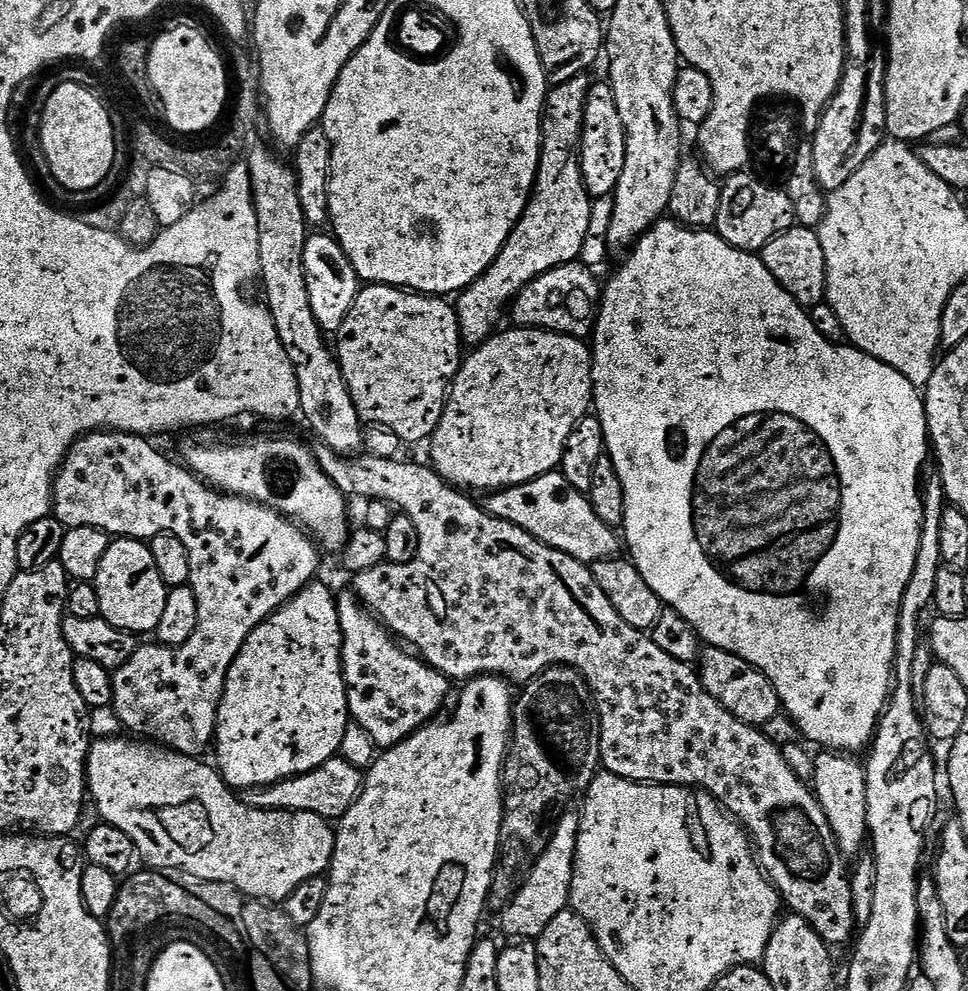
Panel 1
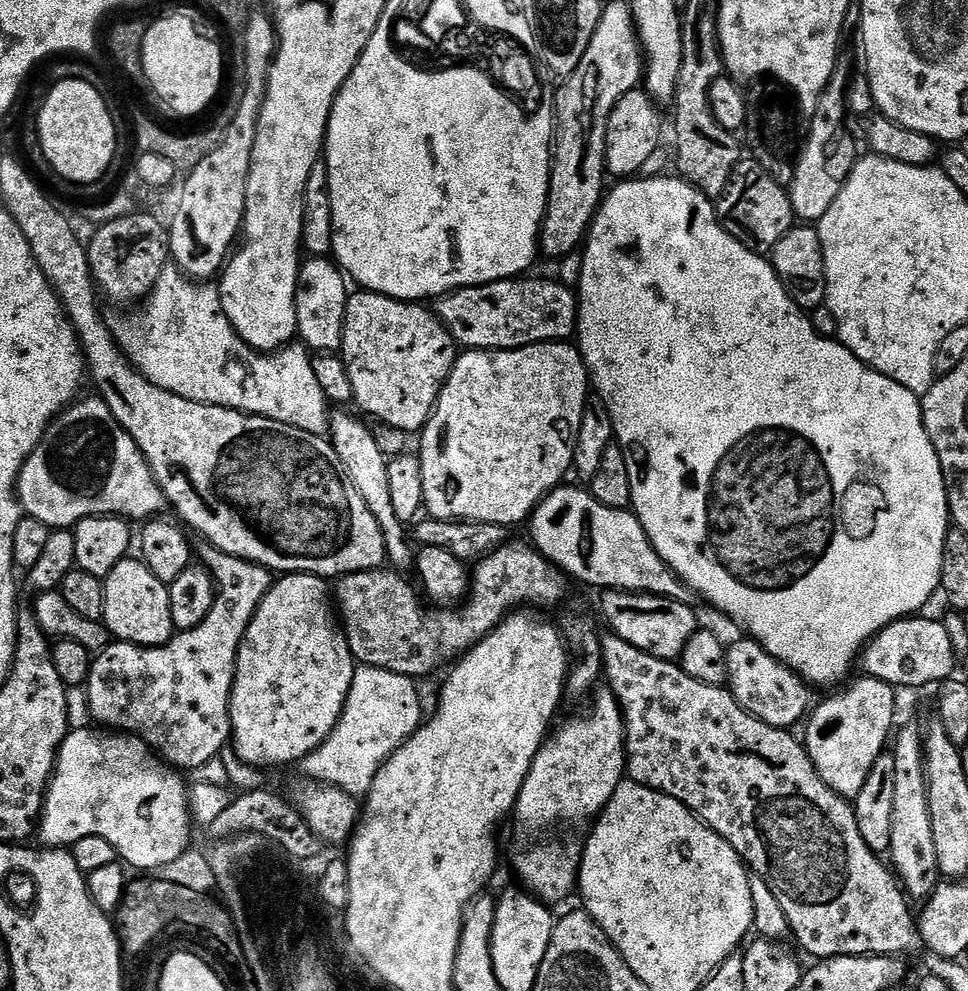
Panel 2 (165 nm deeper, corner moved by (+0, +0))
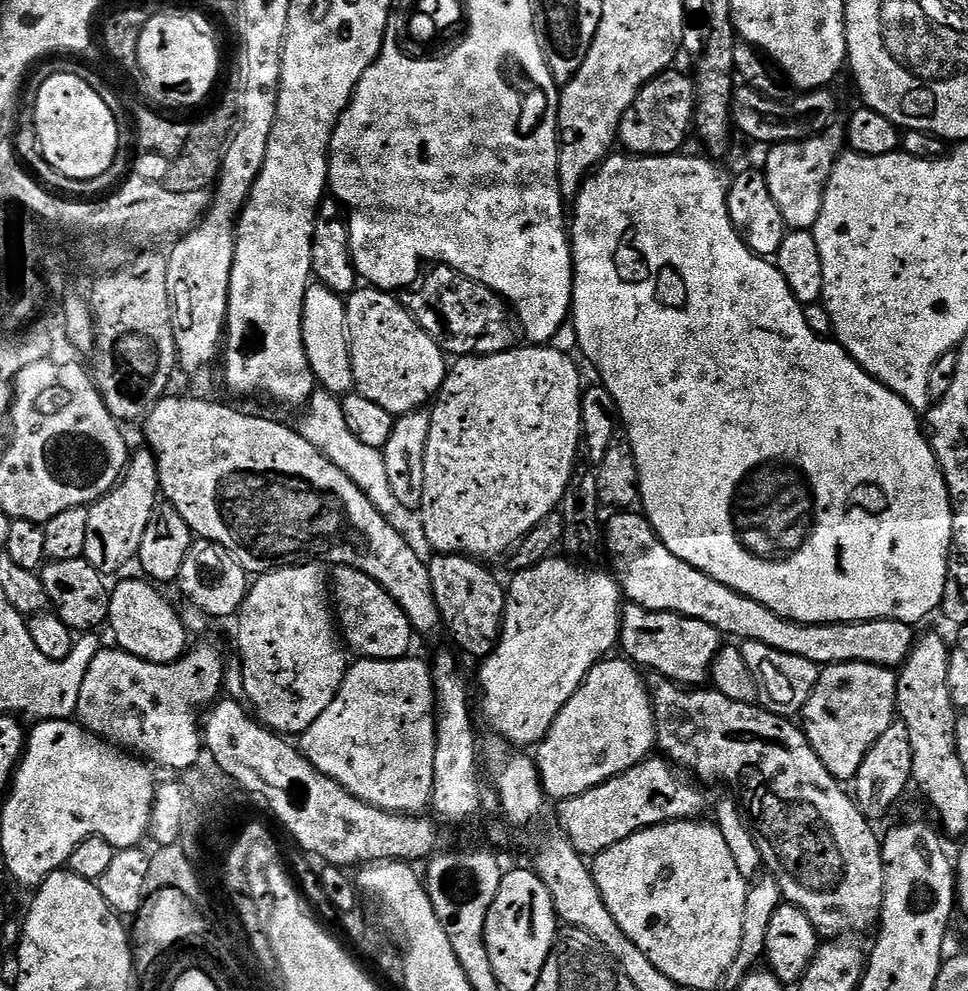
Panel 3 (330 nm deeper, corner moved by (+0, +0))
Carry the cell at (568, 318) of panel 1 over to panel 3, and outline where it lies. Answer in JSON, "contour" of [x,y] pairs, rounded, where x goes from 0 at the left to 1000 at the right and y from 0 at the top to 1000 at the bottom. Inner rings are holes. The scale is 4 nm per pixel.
{"contour":[[[450,268],[447,271],[433,284],[429,293],[414,294],[411,302],[464,360],[505,359],[534,350],[535,331],[525,304],[517,296],[468,270]]]}

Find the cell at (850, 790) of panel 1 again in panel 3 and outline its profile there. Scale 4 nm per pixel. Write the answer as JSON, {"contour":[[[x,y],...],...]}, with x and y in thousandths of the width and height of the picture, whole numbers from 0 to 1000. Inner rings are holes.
{"contour":[[[856,670],[848,677],[841,700],[831,713],[829,734],[837,753],[865,787],[883,788],[896,759],[927,726],[927,685],[923,675],[907,670]]]}

